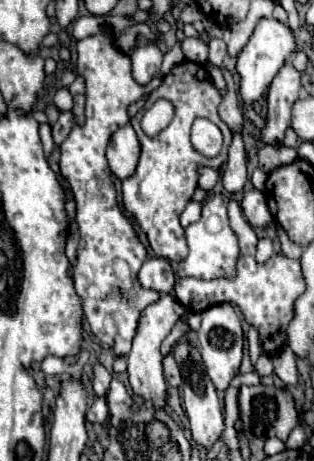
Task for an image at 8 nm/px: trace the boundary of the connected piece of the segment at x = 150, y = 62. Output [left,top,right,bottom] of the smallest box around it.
[131,42,163,84]

